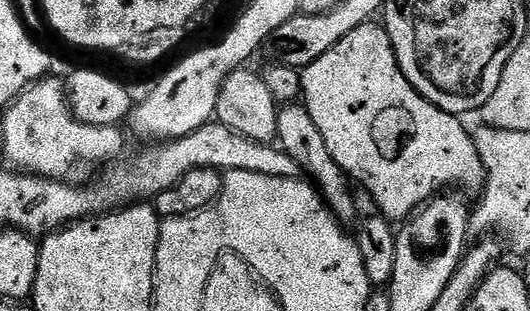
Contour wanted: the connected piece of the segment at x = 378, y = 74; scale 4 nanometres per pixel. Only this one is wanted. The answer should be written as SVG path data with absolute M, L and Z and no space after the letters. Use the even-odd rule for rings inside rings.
M381 23L361 24L356 30L352 30L352 34L348 34L348 38L340 38L340 42L336 42L336 46L332 46L332 50L328 50L328 54L320 54L320 58L316 58L316 62L312 62L307 68L301 69L301 73L301 99L305 103L308 114L312 114L312 122L316 122L320 134L324 137L324 142L328 145L328 151L332 153L332 158L336 158L336 162L342 167L342 171L355 185L358 183L357 187L361 191L370 195L374 200L375 209L387 220L391 222L405 221L407 217L417 212L427 200L432 200L436 194L445 193L447 190L467 188L468 191L474 192L473 194L481 193L486 182L486 171L484 170L484 162L480 162L480 154L474 145L471 129L469 127L466 129L461 124L463 121L459 117L440 110L432 102L428 102L410 85L408 78L400 70L390 35L386 33L385 27Z

